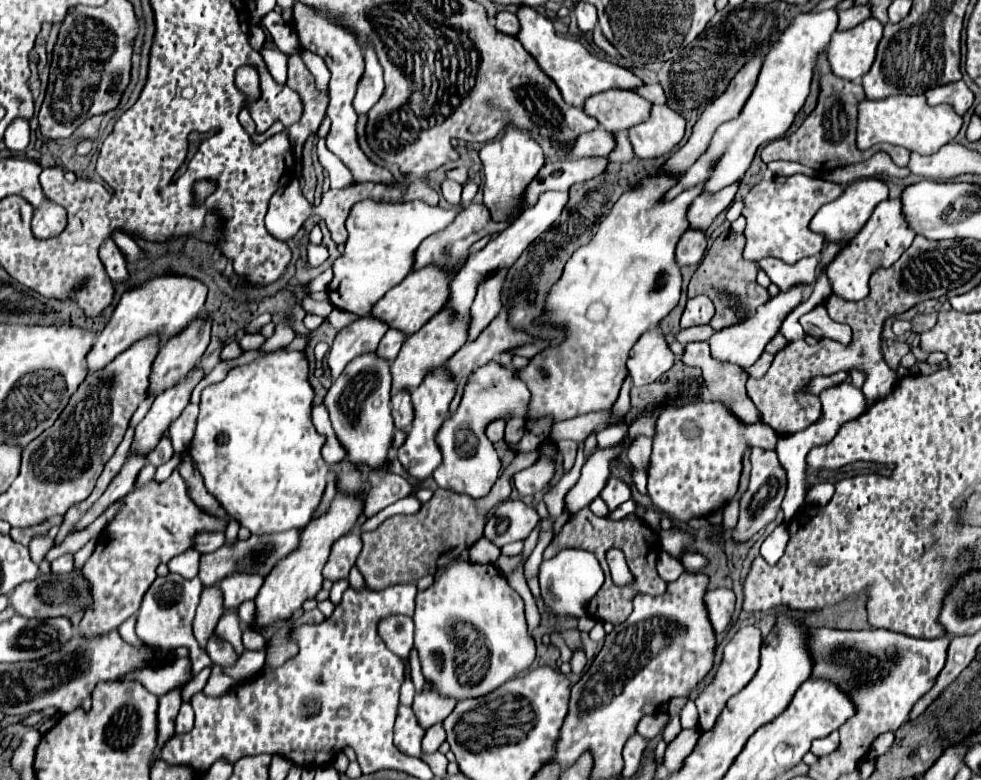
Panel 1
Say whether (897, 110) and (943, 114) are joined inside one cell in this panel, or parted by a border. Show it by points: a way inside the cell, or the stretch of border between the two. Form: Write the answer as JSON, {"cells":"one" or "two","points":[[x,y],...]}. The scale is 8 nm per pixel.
{"cells":"one","points":[[916,121],[928,121]]}

